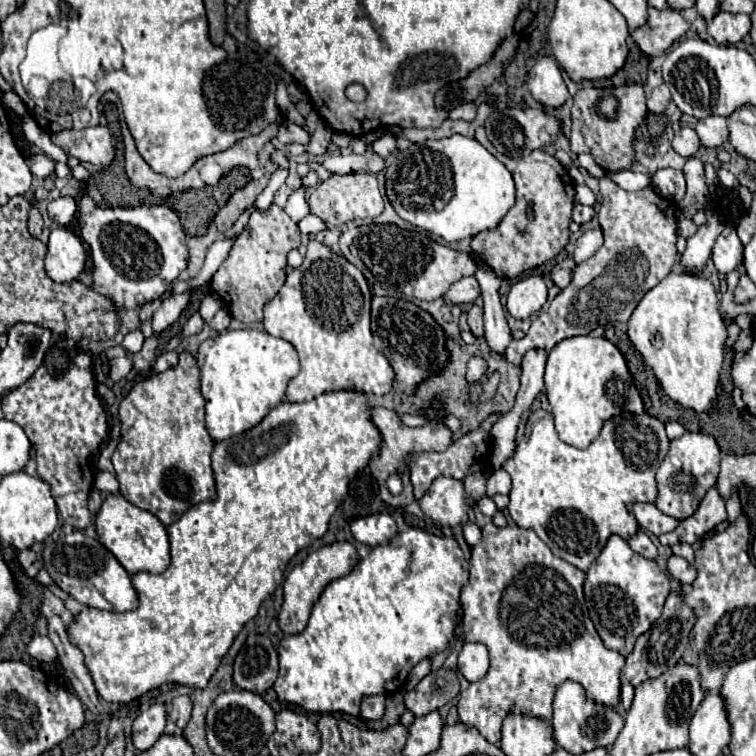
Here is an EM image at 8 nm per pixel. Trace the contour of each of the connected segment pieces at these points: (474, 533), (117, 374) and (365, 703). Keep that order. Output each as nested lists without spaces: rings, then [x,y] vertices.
[[[466,523],[464,525],[464,539],[468,543],[468,547],[474,547],[480,541],[480,529],[476,523]]]
[[[128,357],[112,359],[112,361],[110,361],[110,379],[112,379],[112,381],[120,381],[130,369],[132,369],[132,361],[130,361]]]
[[[370,695],[360,703],[360,715],[364,719],[382,719],[384,715],[384,695]]]

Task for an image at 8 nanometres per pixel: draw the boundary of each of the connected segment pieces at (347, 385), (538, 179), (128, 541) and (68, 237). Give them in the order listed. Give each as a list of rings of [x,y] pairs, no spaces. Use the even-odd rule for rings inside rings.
[[[308,241],[302,265],[288,271],[286,283],[264,311],[266,331],[290,341],[300,355],[300,373],[286,389],[288,401],[310,401],[338,389],[372,391],[374,395],[386,395],[392,389],[394,369],[372,345],[370,299],[364,275],[346,257],[334,253],[326,243]]]
[[[482,127],[476,129],[476,141],[482,143],[498,161],[506,165],[516,183],[516,203],[492,231],[482,231],[470,241],[470,255],[490,267],[498,277],[512,279],[524,271],[532,271],[538,265],[554,259],[568,245],[568,225],[572,223],[572,205],[574,205],[574,183],[568,171],[548,153],[536,149],[526,159],[508,159],[498,153],[488,141]],[[528,203],[536,207],[534,221],[528,221],[526,209]]]
[[[120,493],[106,497],[102,503],[98,515],[96,515],[96,533],[100,543],[114,553],[114,557],[122,563],[122,567],[134,575],[140,571],[148,571],[152,575],[158,575],[166,571],[170,565],[170,543],[166,527],[160,523],[156,515],[150,511],[144,511],[130,501],[126,501]]]
[[[58,227],[50,233],[46,253],[46,273],[56,283],[78,279],[86,267],[86,249],[82,241],[68,229]]]

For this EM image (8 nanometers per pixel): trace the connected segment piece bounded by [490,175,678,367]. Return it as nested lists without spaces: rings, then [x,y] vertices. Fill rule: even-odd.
[[[608,175],[600,177],[598,183],[602,193],[598,223],[604,233],[604,245],[588,261],[574,267],[572,283],[552,299],[546,313],[532,319],[532,327],[522,339],[512,339],[504,355],[490,351],[494,359],[520,367],[524,353],[530,349],[550,353],[550,349],[566,337],[588,335],[596,325],[628,321],[646,291],[658,285],[672,271],[678,255],[676,205],[668,205],[668,201],[656,193],[652,185],[630,193],[622,191]]]

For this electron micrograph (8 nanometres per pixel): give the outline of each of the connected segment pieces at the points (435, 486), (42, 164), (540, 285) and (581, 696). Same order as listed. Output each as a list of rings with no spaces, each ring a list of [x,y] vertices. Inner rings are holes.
[[[438,477],[420,499],[420,509],[438,525],[464,525],[468,521],[468,505],[462,481]]]
[[[40,153],[40,155],[34,155],[34,157],[30,157],[28,159],[28,167],[30,167],[30,171],[36,175],[36,177],[48,177],[50,173],[54,173],[54,167],[56,167],[56,161],[54,159],[50,159],[50,157],[46,157],[44,153]]]
[[[530,275],[512,285],[506,309],[514,319],[530,319],[546,303],[546,283],[540,275]]]
[[[564,681],[556,687],[554,693],[554,715],[552,715],[552,729],[554,729],[554,741],[566,749],[568,753],[586,753],[596,747],[608,747],[616,741],[620,729],[624,727],[624,719],[620,713],[616,713],[612,707],[594,703],[586,697],[584,689],[574,681]]]

